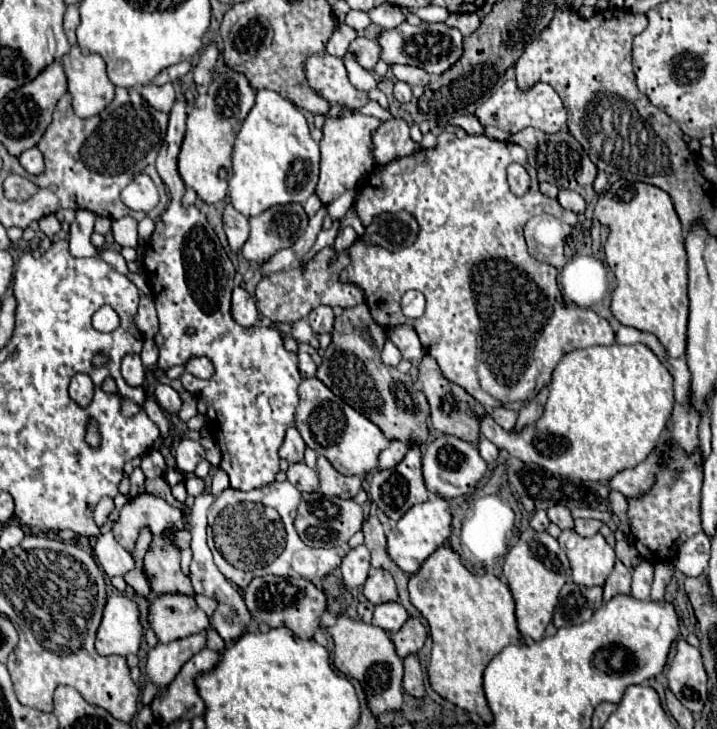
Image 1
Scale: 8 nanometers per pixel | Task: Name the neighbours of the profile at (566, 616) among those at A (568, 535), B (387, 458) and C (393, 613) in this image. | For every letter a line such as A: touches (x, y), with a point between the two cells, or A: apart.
A: touches (585, 585)
B: apart
C: apart

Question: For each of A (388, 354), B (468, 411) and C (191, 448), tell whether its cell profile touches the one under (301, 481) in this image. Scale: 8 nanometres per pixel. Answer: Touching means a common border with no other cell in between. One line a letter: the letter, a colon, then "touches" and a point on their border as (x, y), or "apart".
A: apart
B: apart
C: apart

